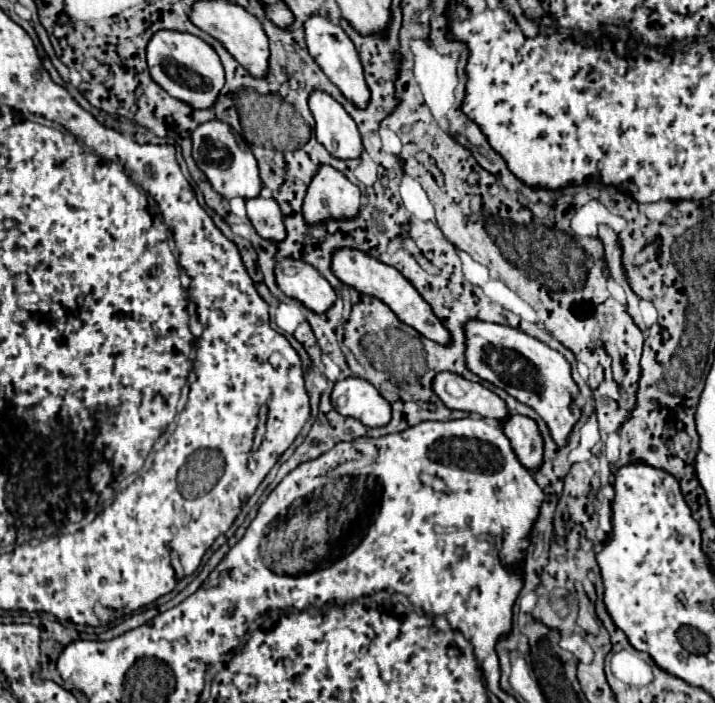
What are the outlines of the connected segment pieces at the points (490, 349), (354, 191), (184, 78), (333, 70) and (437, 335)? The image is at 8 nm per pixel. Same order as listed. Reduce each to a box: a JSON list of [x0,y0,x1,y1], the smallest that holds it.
[[465,319,581,447],[303,165,361,223],[147,29,225,109],[305,13,369,107],[331,247,451,345]]

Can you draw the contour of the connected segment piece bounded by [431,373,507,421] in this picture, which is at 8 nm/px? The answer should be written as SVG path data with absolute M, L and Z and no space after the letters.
M437 373L431 387L449 409L461 409L467 413L473 411L485 419L507 419L505 401L493 391L485 389L481 383L467 381L455 373Z

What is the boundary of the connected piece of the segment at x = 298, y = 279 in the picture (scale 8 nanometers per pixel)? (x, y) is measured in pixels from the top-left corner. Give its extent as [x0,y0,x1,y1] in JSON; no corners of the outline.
[275,261,335,313]

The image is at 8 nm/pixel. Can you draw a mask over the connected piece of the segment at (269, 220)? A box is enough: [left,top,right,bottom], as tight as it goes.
[245,197,285,241]

